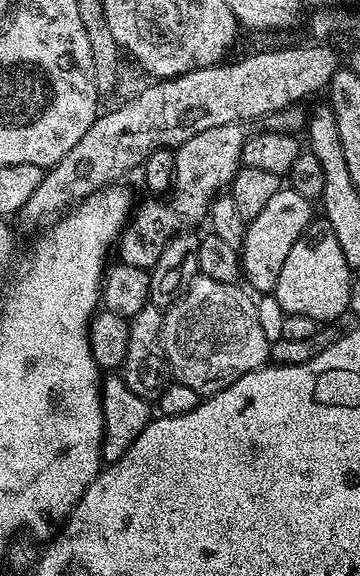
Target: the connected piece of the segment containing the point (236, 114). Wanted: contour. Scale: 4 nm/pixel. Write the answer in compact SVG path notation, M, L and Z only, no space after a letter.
M308 41L302 47L281 47L278 51L257 51L254 55L249 55L246 59L237 59L232 63L232 61L226 61L216 67L204 67L203 69L195 69L194 71L188 71L183 73L179 77L174 79L159 79L150 82L150 87L145 87L141 92L138 93L134 99L129 99L126 101L122 107L117 107L114 111L109 111L106 113L98 114L97 119L91 125L91 129L87 129L87 133L83 133L83 137L79 137L79 141L75 146L72 147L65 154L64 157L58 161L54 167L48 168L42 174L41 180L39 181L39 189L35 189L35 193L31 193L31 198L27 200L27 205L23 205L23 209L19 212L19 220L26 227L27 230L36 232L38 229L48 229L69 210L70 207L77 206L78 203L84 201L87 197L91 197L96 193L96 191L101 191L103 188L110 185L116 184L118 181L124 177L128 171L133 171L144 164L145 158L150 155L157 147L167 147L170 149L176 149L183 145L183 141L191 141L191 137L195 137L195 133L204 133L207 129L215 129L219 125L231 125L232 123L239 123L242 125L248 124L248 119L261 119L264 120L266 117L273 115L277 111L284 111L287 107L292 107L294 105L300 104L302 101L300 99L305 99L308 95L313 95L316 91L324 92L328 88L329 82L332 79L332 75L339 68L339 62L337 62L337 55L332 51L331 48L325 47L324 42L321 41Z

